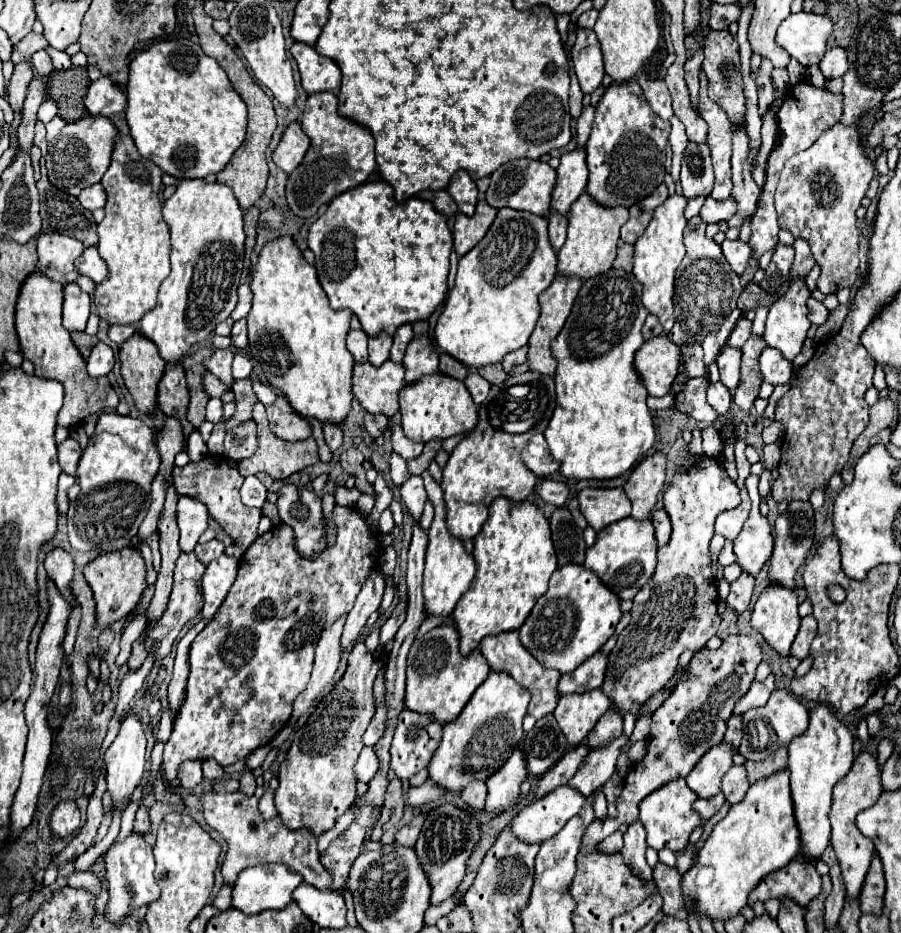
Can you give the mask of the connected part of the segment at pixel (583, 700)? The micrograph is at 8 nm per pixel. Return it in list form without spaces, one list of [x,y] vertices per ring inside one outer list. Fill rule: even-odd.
[[[593,689],[583,695],[563,695],[553,715],[567,743],[579,745],[609,707],[609,697],[603,695],[601,689]]]

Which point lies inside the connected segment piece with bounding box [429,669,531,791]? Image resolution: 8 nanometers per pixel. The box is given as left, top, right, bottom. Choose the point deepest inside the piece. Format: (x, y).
(480, 740)

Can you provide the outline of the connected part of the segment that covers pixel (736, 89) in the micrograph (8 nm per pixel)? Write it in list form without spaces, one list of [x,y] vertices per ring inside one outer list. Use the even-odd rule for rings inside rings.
[[[727,29],[709,31],[705,39],[703,71],[709,79],[709,97],[725,109],[731,123],[745,125],[745,97],[743,97],[743,81],[741,81],[741,71],[739,71],[739,51],[737,51],[737,41]]]

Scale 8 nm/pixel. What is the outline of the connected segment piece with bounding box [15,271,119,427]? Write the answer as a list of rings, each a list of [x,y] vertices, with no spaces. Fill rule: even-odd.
[[[35,271],[31,273],[31,277],[27,277],[27,281],[23,281],[19,289],[17,307],[15,307],[15,325],[17,325],[23,357],[35,365],[35,375],[63,383],[65,397],[57,417],[57,425],[75,427],[91,413],[103,409],[115,409],[119,399],[107,377],[97,377],[97,379],[89,377],[85,369],[85,359],[73,345],[71,335],[61,325],[61,303],[63,303],[63,285]]]

